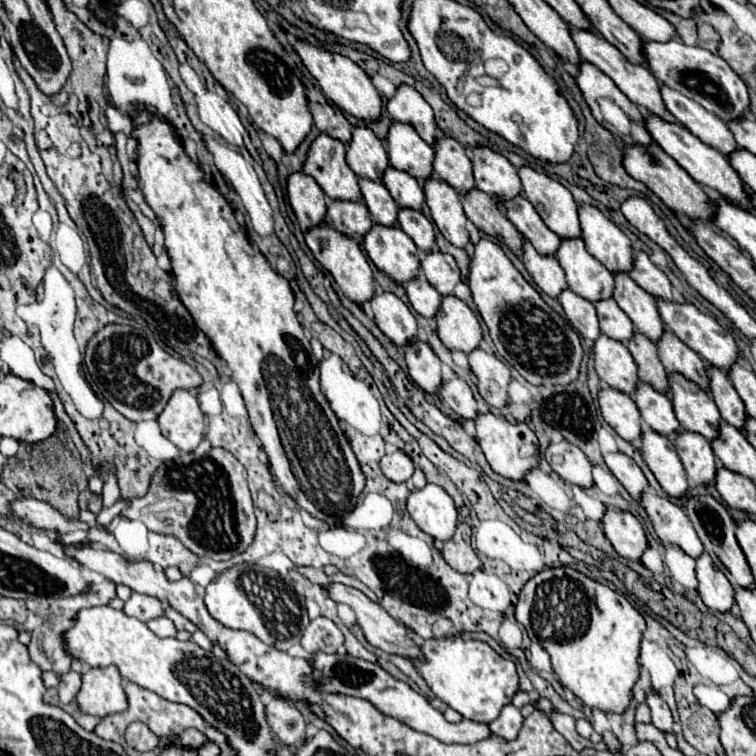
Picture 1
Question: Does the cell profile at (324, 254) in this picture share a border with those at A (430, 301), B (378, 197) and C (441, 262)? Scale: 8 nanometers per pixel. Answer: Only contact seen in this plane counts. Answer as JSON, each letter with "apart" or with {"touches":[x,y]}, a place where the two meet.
{"A":"apart","B":"apart","C":"apart"}

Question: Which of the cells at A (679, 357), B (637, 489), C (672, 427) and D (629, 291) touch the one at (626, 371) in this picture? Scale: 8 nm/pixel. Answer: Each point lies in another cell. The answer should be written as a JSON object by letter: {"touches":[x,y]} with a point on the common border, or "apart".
{"A":"apart","B":"apart","C":{"touches":[636,390]},"D":"apart"}

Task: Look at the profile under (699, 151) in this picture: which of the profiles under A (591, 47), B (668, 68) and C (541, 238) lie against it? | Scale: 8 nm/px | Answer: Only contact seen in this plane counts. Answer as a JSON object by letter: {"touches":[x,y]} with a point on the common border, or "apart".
{"A":{"touches":[659,115]},"B":"apart","C":"apart"}

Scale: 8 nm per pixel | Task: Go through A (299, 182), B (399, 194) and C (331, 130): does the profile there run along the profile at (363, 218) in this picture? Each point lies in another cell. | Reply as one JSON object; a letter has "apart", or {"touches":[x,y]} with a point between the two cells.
{"A":{"touches":[326,211]},"B":"apart","C":"apart"}

